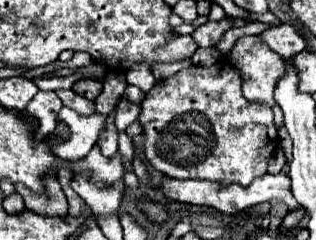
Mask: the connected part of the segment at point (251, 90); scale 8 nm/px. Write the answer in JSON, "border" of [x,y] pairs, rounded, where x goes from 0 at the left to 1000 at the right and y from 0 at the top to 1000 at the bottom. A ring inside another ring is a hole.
{"border":[[[769,150],[737,192],[725,250],[750,267],[769,325],[769,392],[794,425],[870,442],[864,383],[902,317],[902,250],[858,217],[820,158]]]}

